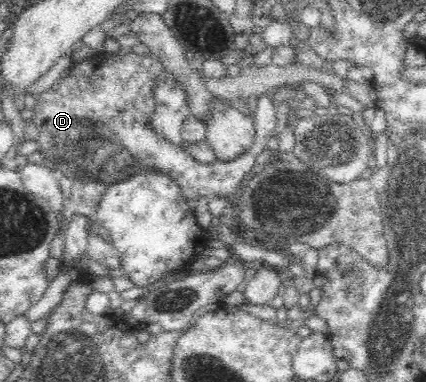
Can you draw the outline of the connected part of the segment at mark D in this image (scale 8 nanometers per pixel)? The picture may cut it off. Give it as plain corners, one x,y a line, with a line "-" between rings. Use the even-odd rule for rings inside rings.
103,51
91,55
81,63
72,62
67,68
51,89
37,97
32,109
31,122
37,133
36,151
43,155
48,165
55,165
56,173
69,177
71,181
97,180
109,187
112,183
127,179
139,170
155,170
171,176
186,199
197,200
201,195
207,195
209,199
217,195
227,195
230,201
235,201
243,178
256,168
255,159
268,149
267,142
275,132
275,106
269,96
273,93
271,90
258,99
254,117
255,133
251,147
231,161
218,160
210,166
200,164
185,147
168,142
152,128
150,119
155,109
153,91
158,82
168,75
155,54
140,55
133,51
128,54
123,54
121,51
113,54

